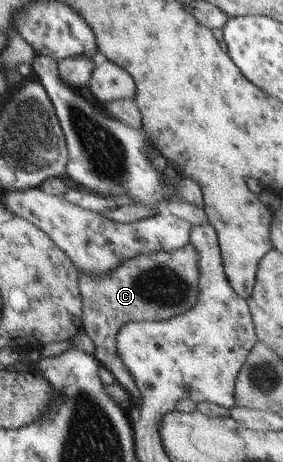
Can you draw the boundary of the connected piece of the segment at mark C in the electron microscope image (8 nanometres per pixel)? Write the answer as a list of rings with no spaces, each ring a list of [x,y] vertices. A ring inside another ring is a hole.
[[[186,244],[173,252],[151,252],[130,257],[118,268],[105,271],[100,276],[79,273],[81,291],[82,331],[94,343],[96,357],[108,366],[116,381],[131,395],[136,409],[141,405],[141,395],[132,376],[118,357],[115,336],[128,322],[161,322],[191,310],[199,300],[199,251],[194,244]]]

